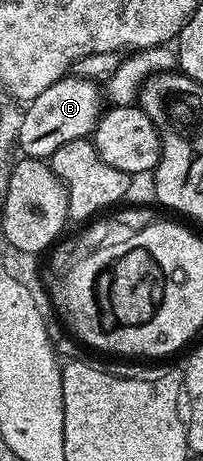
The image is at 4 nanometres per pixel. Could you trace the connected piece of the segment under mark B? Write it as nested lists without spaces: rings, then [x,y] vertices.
[[[73,76],[56,80],[52,88],[44,88],[44,92],[40,92],[40,96],[33,98],[25,107],[17,149],[22,149],[25,157],[46,160],[52,152],[56,152],[56,148],[60,148],[60,144],[68,144],[68,140],[90,138],[104,113],[102,102],[104,94],[97,82]]]

